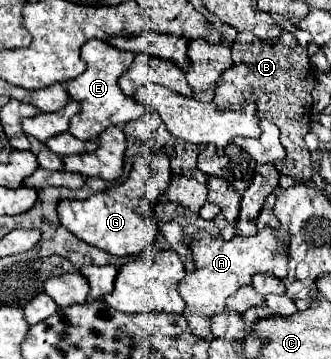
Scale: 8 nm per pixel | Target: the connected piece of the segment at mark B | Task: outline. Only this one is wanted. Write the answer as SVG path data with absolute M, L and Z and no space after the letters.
M239 32L231 50L233 68L221 74L213 102L217 102L217 106L245 106L253 102L257 106L259 118L281 126L281 144L285 146L287 156L285 162L279 162L279 170L297 178L297 182L309 180L312 172L311 154L303 144L303 136L307 132L307 126L311 124L309 110L313 106L311 90L315 84L315 74L307 50L301 48L289 32L283 32L273 40L259 40L255 38L255 34Z

